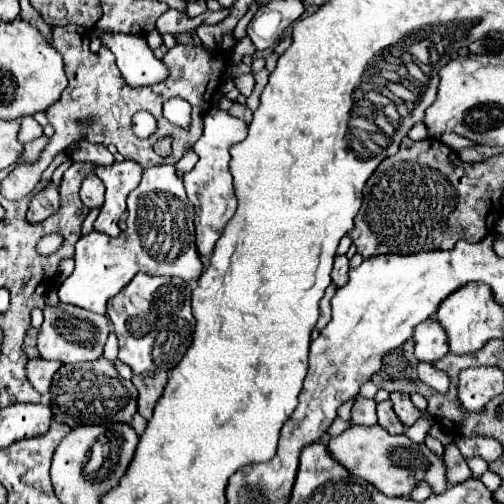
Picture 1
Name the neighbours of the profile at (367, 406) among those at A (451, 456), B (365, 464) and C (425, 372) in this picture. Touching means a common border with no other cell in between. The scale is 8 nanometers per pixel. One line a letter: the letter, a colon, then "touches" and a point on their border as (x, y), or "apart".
A: apart
B: touches (364, 424)
C: apart

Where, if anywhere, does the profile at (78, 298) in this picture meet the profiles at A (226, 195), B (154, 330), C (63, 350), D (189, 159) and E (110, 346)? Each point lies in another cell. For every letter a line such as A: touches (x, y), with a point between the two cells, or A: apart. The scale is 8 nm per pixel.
A: touches (193, 220)
B: touches (145, 274)
C: touches (83, 308)
D: touches (176, 174)
E: apart

